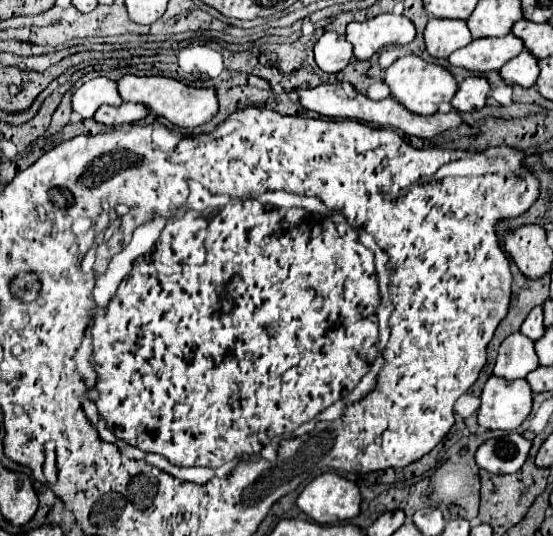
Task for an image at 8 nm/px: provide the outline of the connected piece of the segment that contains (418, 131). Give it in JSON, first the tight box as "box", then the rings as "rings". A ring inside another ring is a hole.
{"box":[293,82,461,138],"rings":[[[335,82],[335,84],[323,84],[315,88],[295,88],[293,94],[297,94],[297,100],[303,108],[313,110],[321,116],[327,118],[343,118],[343,120],[359,120],[365,124],[375,124],[375,126],[393,126],[395,130],[401,130],[403,134],[409,136],[421,136],[421,138],[433,138],[447,128],[453,128],[461,124],[461,118],[457,112],[435,112],[429,116],[419,116],[407,108],[403,108],[395,98],[385,98],[385,100],[371,100],[365,94],[361,94],[353,84],[349,82]]]}

